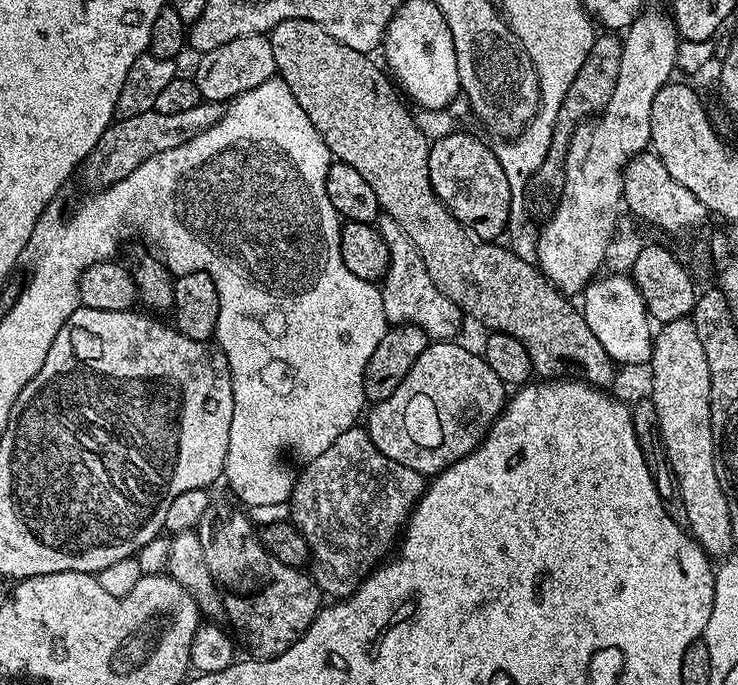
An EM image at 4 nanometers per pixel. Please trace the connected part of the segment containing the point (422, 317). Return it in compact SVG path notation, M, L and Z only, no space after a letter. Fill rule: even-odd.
M381 215L378 227L390 254L388 269L379 285L382 310L386 310L389 325L413 324L421 328L432 342L452 340L455 332L460 328L460 320L462 321L460 307L450 302L450 298L446 298L446 294L442 294L438 286L434 286L434 278L430 278L426 270L426 262L422 262L422 254L418 254L414 242L406 238L406 230L402 230L398 222L394 222L389 216Z

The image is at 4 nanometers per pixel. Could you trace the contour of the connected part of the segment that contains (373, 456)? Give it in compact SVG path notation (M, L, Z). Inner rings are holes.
M357 426L347 428L342 434L338 434L338 438L334 438L334 443L326 450L322 450L322 454L318 454L318 458L307 461L303 465L304 469L300 472L300 480L298 479L292 485L292 494L290 497L290 509L292 508L292 516L290 515L291 523L295 524L296 529L306 538L306 546L310 557L310 575L315 584L320 588L321 593L328 598L343 598L352 595L359 588L360 583L365 576L381 563L384 551L391 546L392 543L397 543L398 537L401 535L405 524L409 523L409 517L412 514L413 508L420 500L420 495L426 491L425 477L420 473L410 470L410 466L402 466L398 462L394 462L390 458L386 458L386 454L382 454L374 446L374 442L370 442L367 431L363 427Z

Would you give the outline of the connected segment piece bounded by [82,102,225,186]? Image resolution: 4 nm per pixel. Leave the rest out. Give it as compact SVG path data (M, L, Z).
M202 102L190 110L182 110L178 114L162 114L153 110L138 114L134 118L117 119L102 134L102 138L98 138L98 146L94 146L94 150L84 161L82 173L84 172L85 178L90 183L96 184L92 186L107 186L118 182L134 170L138 170L138 166L142 166L142 162L146 162L166 150L174 150L178 146L190 142L190 138L198 138L198 134L210 130L210 126L217 124L220 117L224 115L224 110L223 103Z

